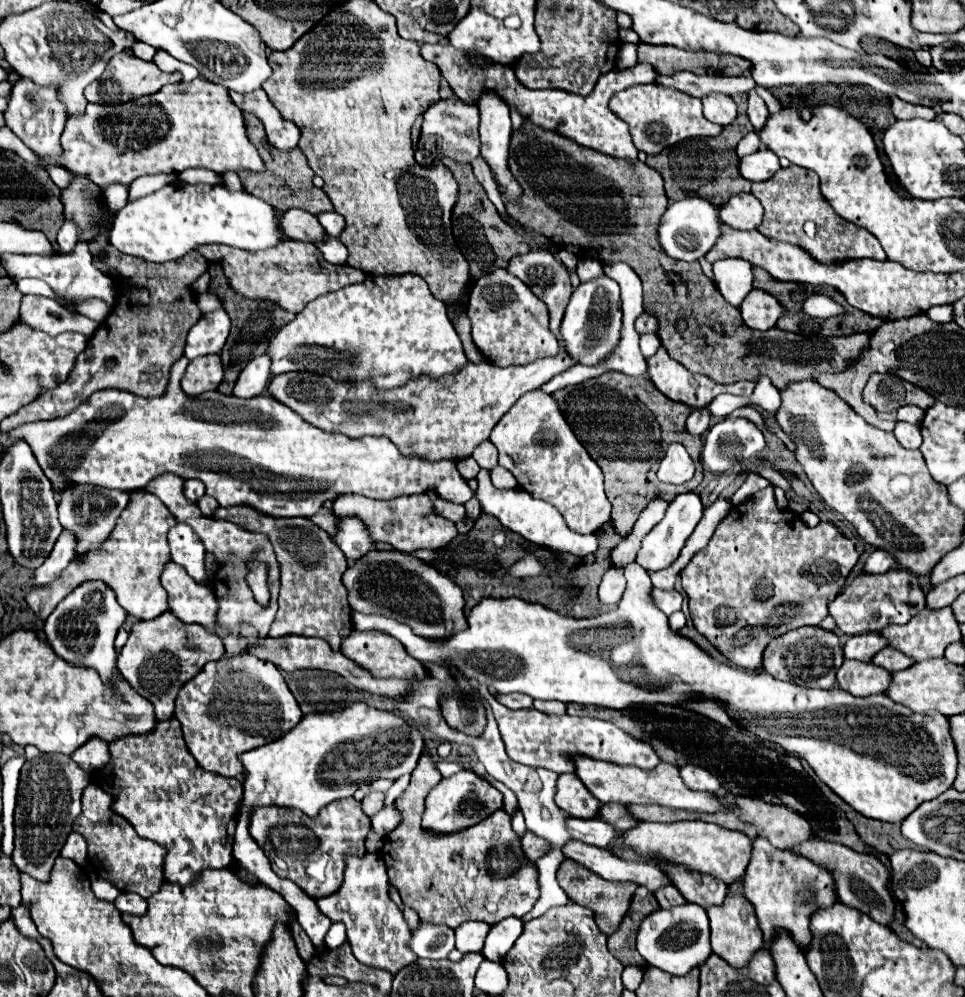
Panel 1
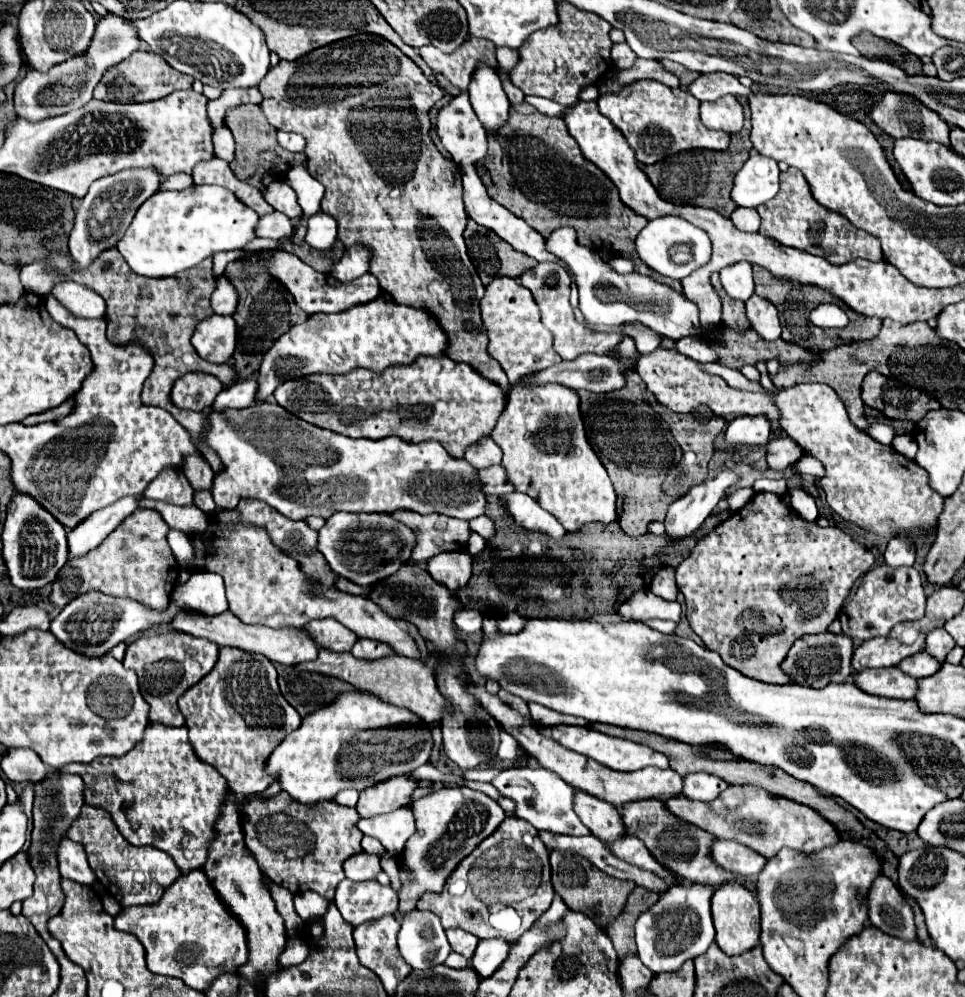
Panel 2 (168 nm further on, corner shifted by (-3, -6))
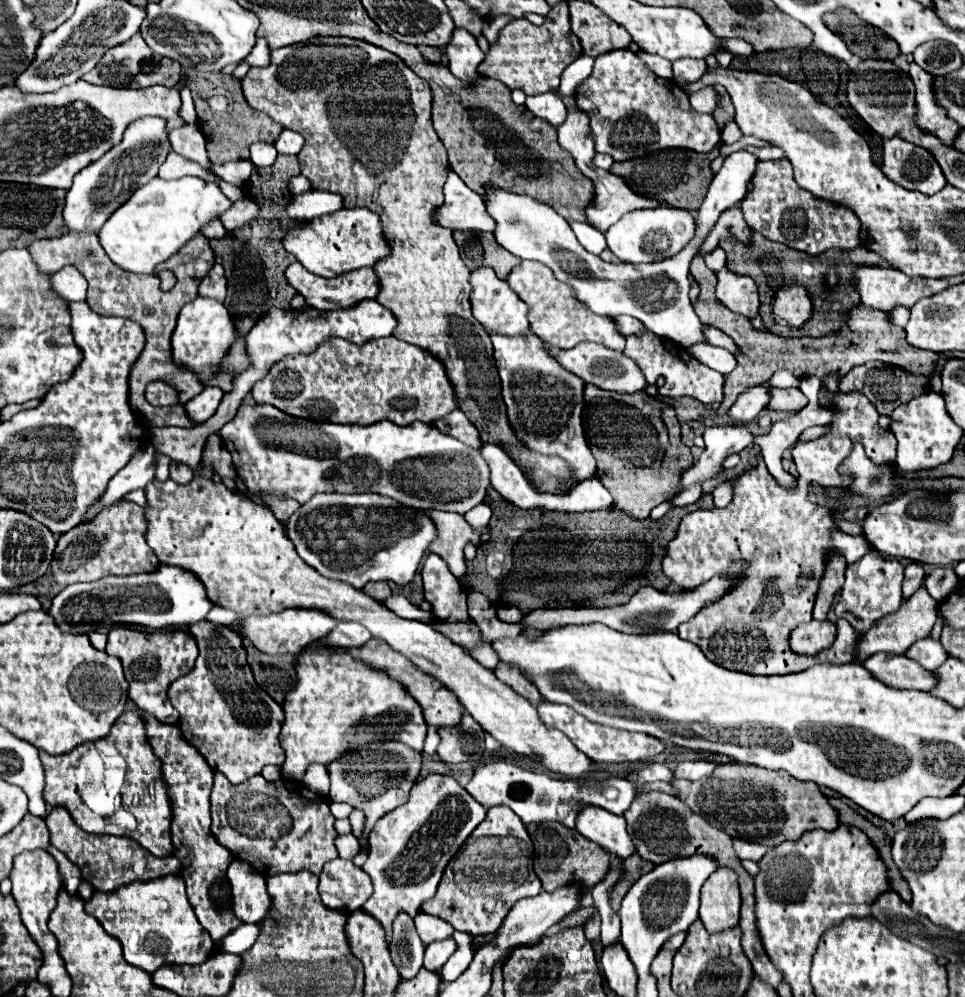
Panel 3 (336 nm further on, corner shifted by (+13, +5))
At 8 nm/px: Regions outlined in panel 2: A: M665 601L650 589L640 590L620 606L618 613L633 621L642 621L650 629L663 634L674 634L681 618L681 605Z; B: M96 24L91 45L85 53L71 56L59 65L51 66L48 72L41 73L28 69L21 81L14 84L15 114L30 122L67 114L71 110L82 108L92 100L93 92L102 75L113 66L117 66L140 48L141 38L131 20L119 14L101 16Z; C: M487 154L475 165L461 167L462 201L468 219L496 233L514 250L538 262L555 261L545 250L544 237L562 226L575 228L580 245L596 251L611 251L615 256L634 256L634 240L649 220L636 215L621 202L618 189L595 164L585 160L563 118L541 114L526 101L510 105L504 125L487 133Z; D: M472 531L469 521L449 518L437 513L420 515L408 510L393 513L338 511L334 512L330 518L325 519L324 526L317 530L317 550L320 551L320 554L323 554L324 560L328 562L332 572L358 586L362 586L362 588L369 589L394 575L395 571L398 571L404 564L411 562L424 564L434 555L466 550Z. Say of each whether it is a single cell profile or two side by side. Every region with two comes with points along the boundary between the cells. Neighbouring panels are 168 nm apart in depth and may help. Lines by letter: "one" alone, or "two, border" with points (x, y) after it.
A: two, border (641, 620), (653, 617), (669, 619), (677, 623)
B: one
C: two, border (475, 165), (475, 171), (487, 193), (498, 203), (521, 217), (543, 237)
D: two, border (390, 514), (405, 524), (416, 536), (416, 543), (412, 548), (410, 556), (412, 561)

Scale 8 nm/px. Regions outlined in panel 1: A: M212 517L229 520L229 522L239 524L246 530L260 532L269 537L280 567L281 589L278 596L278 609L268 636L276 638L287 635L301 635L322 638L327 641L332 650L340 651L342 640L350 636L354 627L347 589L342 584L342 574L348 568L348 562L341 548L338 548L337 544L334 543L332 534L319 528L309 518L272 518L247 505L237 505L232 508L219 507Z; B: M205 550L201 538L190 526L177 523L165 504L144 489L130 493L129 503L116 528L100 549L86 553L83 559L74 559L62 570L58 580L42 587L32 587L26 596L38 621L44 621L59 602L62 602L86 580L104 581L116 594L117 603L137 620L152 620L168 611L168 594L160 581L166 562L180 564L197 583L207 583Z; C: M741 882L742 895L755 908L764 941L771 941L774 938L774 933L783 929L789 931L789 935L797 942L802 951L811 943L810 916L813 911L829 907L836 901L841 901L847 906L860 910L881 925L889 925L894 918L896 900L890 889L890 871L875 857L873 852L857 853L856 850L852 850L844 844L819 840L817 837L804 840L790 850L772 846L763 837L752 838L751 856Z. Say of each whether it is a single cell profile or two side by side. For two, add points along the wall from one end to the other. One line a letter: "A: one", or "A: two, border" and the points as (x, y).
A: one
B: two, border (177, 523), (168, 530), (167, 534), (169, 553), (172, 559)
C: two, border (789, 850), (807, 857), (830, 874), (837, 900)

